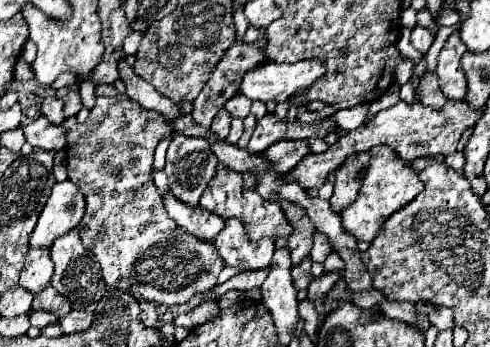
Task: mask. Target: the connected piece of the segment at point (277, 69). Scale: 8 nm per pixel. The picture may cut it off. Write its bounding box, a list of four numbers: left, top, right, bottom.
[239,60,325,102]

